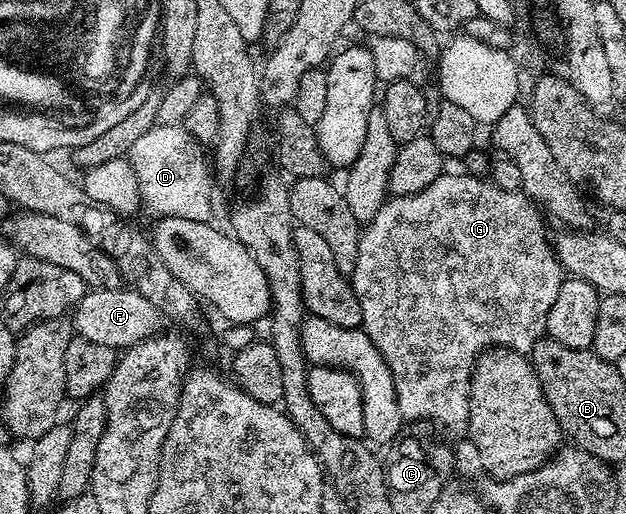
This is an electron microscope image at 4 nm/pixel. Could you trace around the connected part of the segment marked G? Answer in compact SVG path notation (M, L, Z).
M444 172L442 177L413 195L392 196L384 201L375 218L366 222L365 228L360 232L357 263L349 275L350 283L361 303L362 326L375 338L391 368L401 415L408 422L432 421L433 424L440 425L451 433L463 433L467 428L471 371L479 359L479 354L490 347L502 347L513 349L516 353L530 354L533 346L546 334L547 316L553 307L553 299L557 299L557 291L561 291L565 280L565 270L555 256L549 237L547 241L547 229L543 226L542 215L539 214L540 206L526 192L518 193L515 189L502 189L491 181L482 181L484 179L482 176L462 172Z

